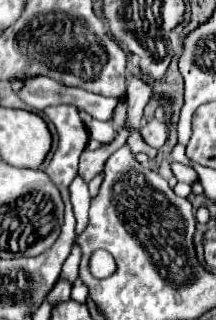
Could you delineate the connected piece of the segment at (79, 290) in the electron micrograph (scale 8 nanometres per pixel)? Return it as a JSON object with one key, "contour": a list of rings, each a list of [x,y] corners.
{"contour":[[[76,280],[72,286],[72,300],[74,302],[78,300],[78,304],[86,304],[86,298],[88,298],[88,288],[84,286],[82,280]]]}

